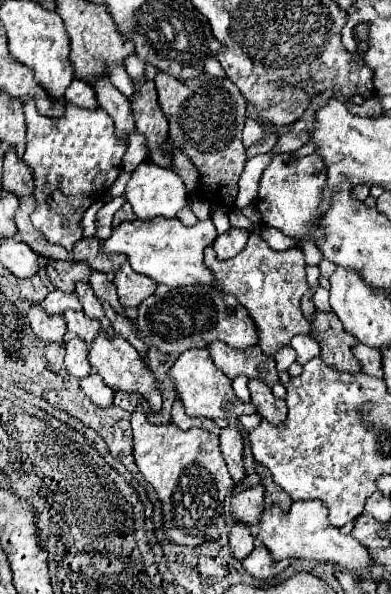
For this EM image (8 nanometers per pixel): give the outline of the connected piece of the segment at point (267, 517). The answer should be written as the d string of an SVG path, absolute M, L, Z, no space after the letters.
M301 500L293 502L287 512L279 508L279 504L271 504L263 510L257 526L257 538L271 552L275 560L283 560L287 556L293 558L313 558L313 560L329 560L345 566L347 570L365 568L371 558L367 548L363 548L353 536L345 536L339 528L331 526L327 520L327 506L321 500Z

